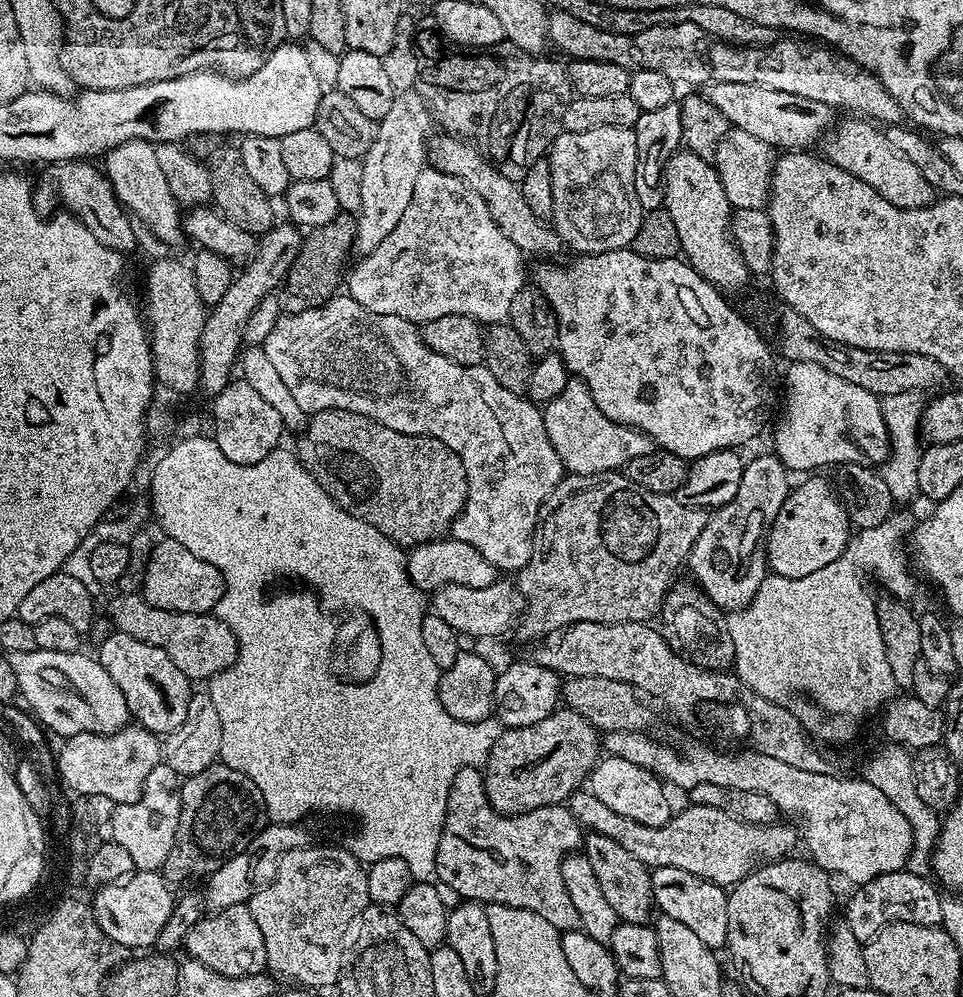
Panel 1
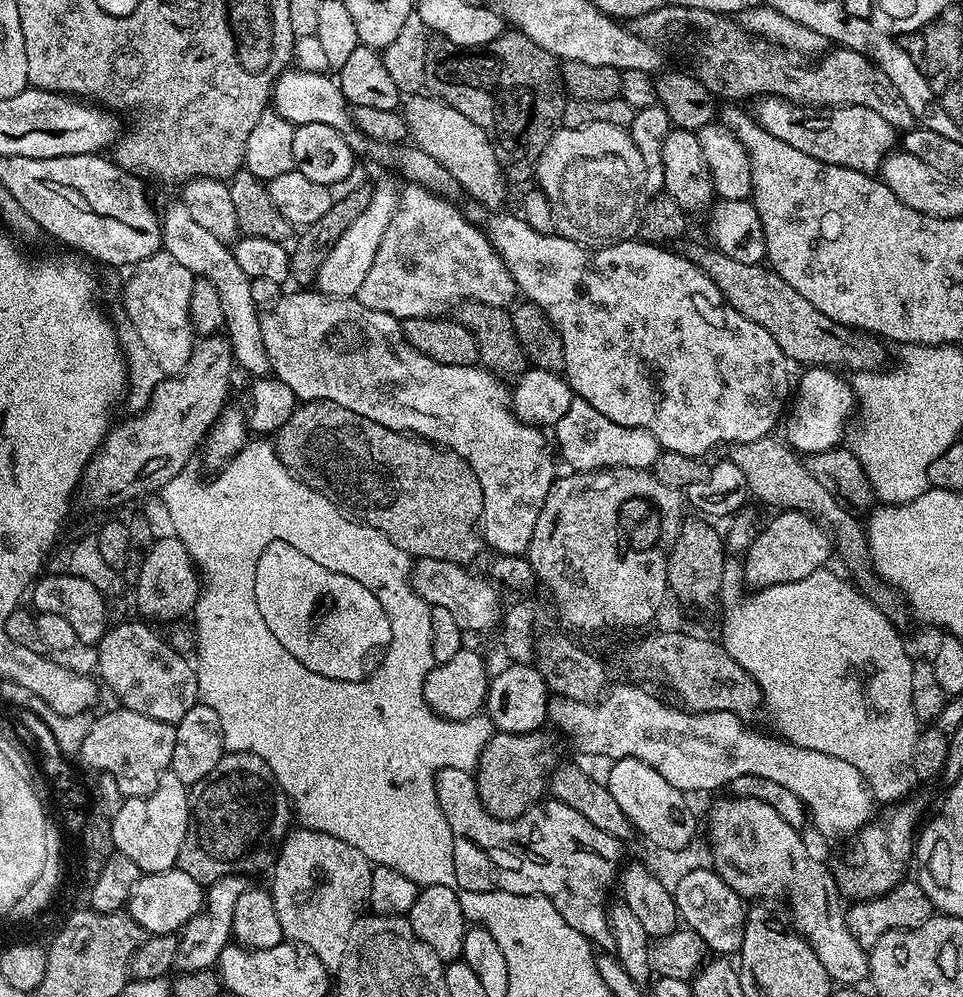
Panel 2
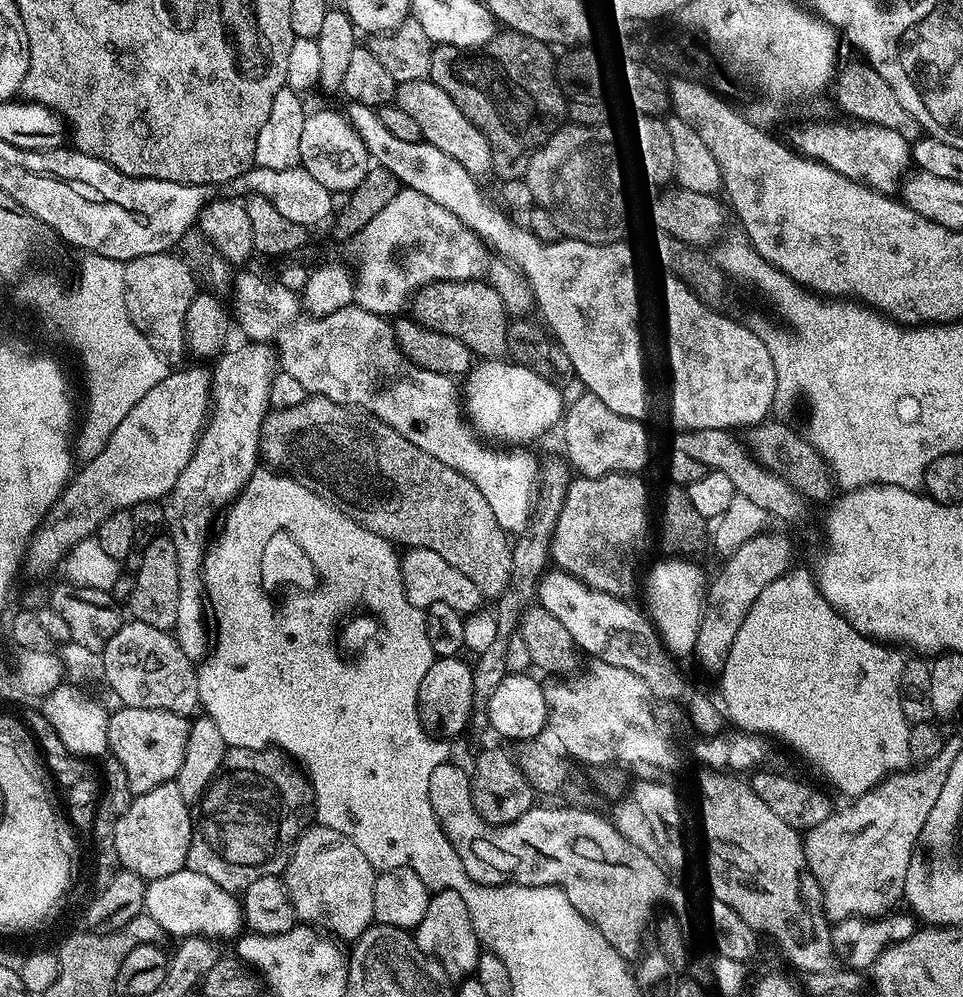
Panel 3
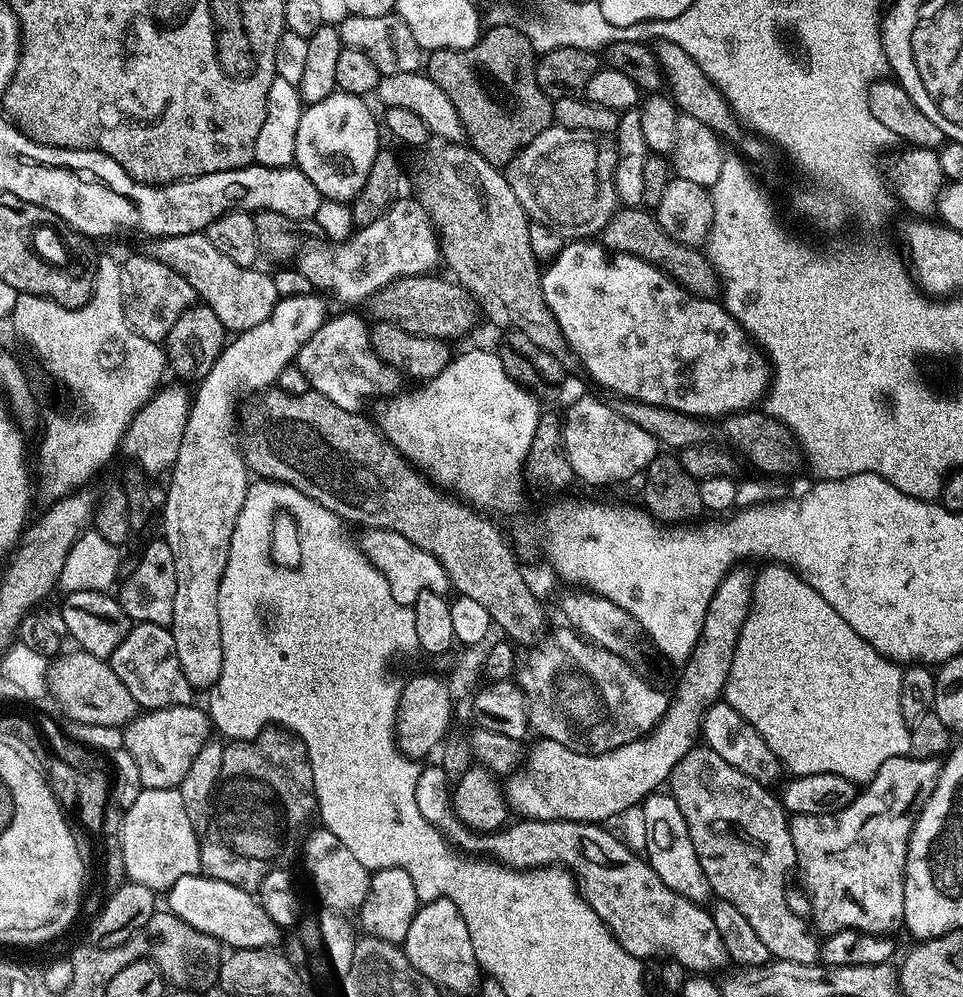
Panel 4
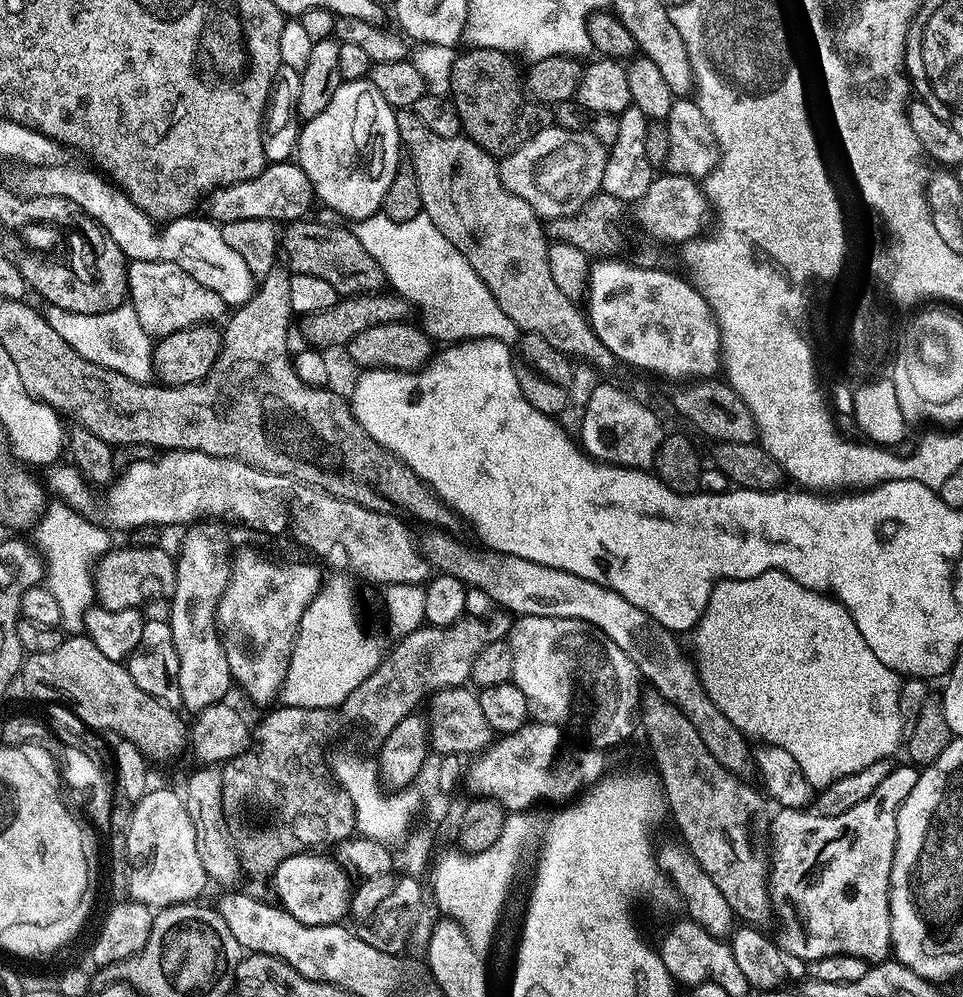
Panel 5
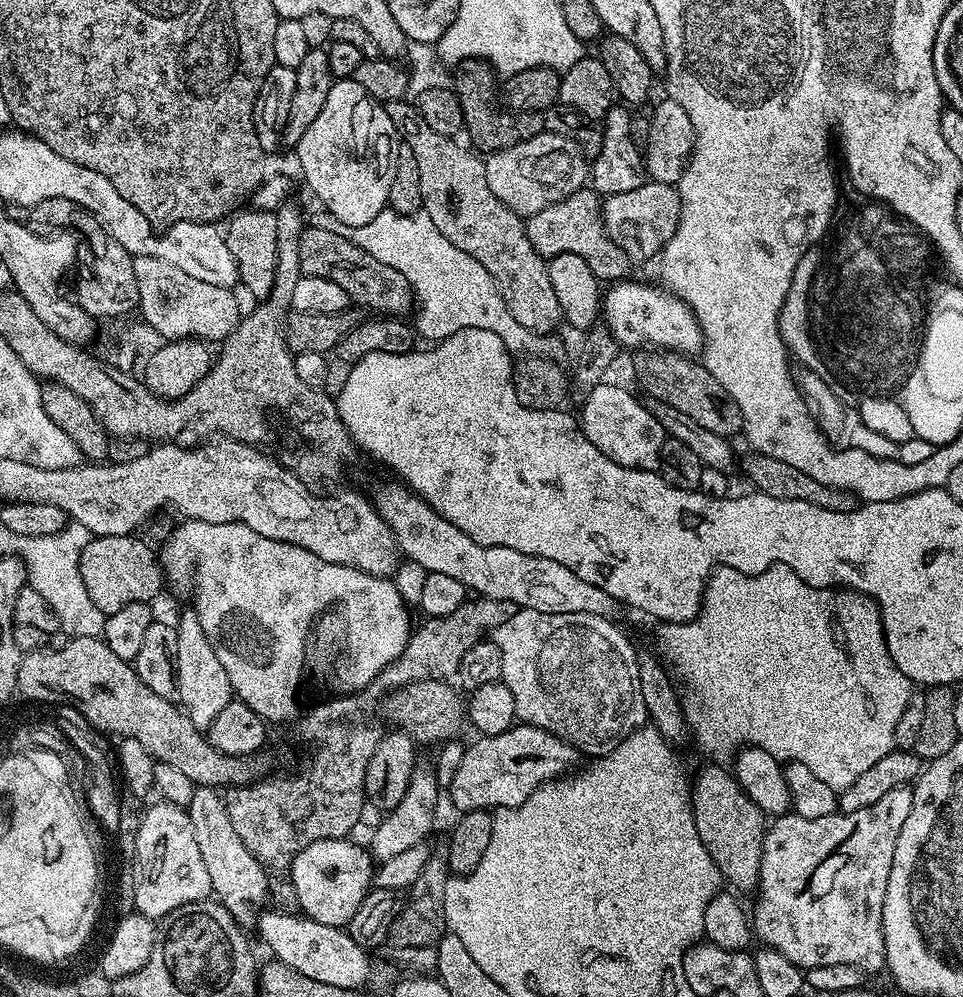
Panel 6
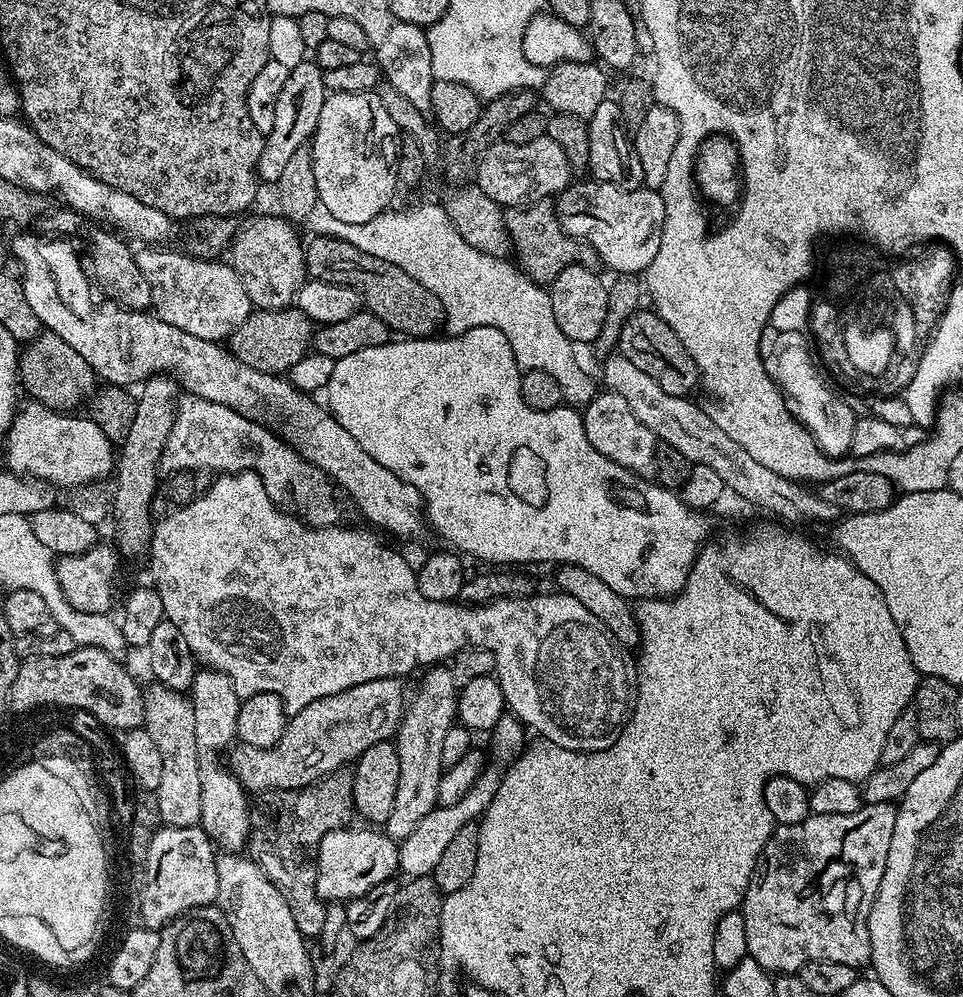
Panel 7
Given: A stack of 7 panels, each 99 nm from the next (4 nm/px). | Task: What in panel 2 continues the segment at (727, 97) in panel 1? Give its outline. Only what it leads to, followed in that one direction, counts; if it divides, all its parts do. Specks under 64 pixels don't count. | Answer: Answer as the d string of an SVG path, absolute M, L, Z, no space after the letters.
M771 94L759 97L755 104L754 119L766 131L794 146L794 150L802 150L802 154L810 154L810 158L818 158L818 162L872 174L898 144L897 130L865 106L808 107Z

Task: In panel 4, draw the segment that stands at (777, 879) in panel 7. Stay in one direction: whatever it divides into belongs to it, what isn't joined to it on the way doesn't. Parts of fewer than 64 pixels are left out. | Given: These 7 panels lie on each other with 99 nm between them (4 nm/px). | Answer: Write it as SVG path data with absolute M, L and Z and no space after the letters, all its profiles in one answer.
M911 754L889 758L880 767L880 773L873 780L867 781L865 788L868 789L865 792L863 789L856 801L837 816L791 817L798 876L800 872L804 888L812 899L810 920L817 933L829 934L853 928L855 932L888 936L904 928L904 867L908 857L908 843L912 837L912 828L916 825L916 817L924 809L924 804L938 782L941 767L941 761L936 758L921 758Z

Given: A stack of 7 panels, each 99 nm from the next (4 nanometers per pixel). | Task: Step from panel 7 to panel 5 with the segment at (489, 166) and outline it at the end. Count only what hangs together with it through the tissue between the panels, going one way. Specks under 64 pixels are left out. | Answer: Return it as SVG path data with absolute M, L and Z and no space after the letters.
M545 126L529 138L525 144L518 146L518 150L514 150L509 156L503 157L499 161L498 167L500 170L500 177L506 186L506 190L510 190L510 194L514 194L518 198L522 198L522 202L526 202L531 208L536 211L537 216L543 218L545 221L551 222L554 220L563 220L566 216L574 216L597 192L601 191L600 183L602 182L602 174L606 170L606 158L608 157L608 148L602 142L598 142L598 138L594 138L591 131L581 130L579 132L571 132L559 126Z

